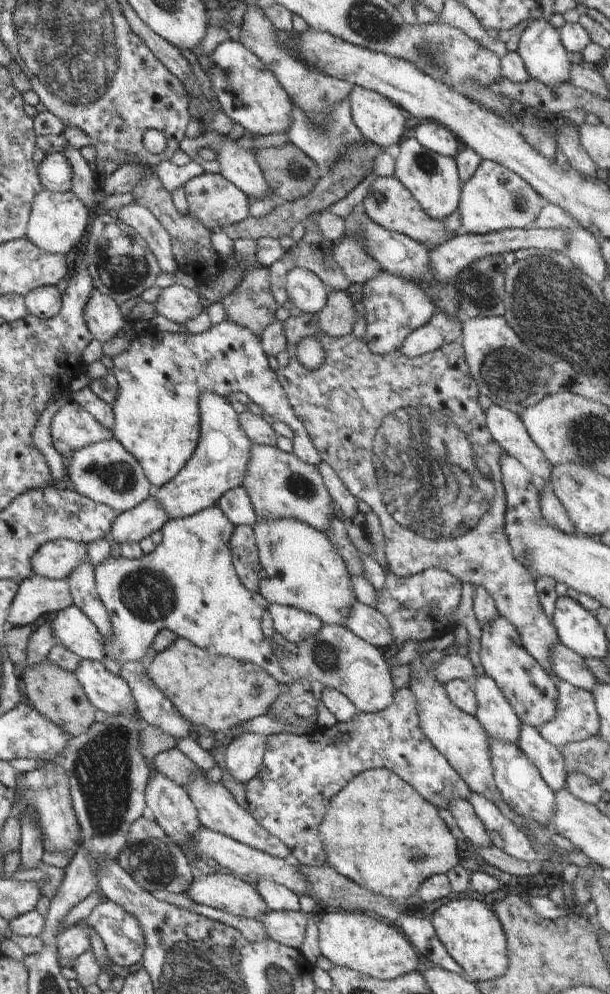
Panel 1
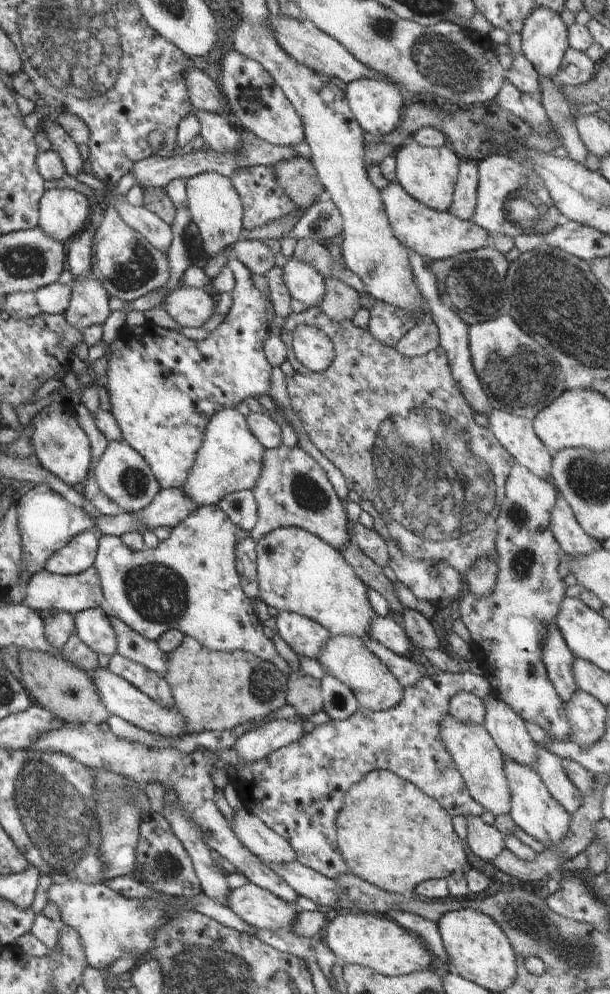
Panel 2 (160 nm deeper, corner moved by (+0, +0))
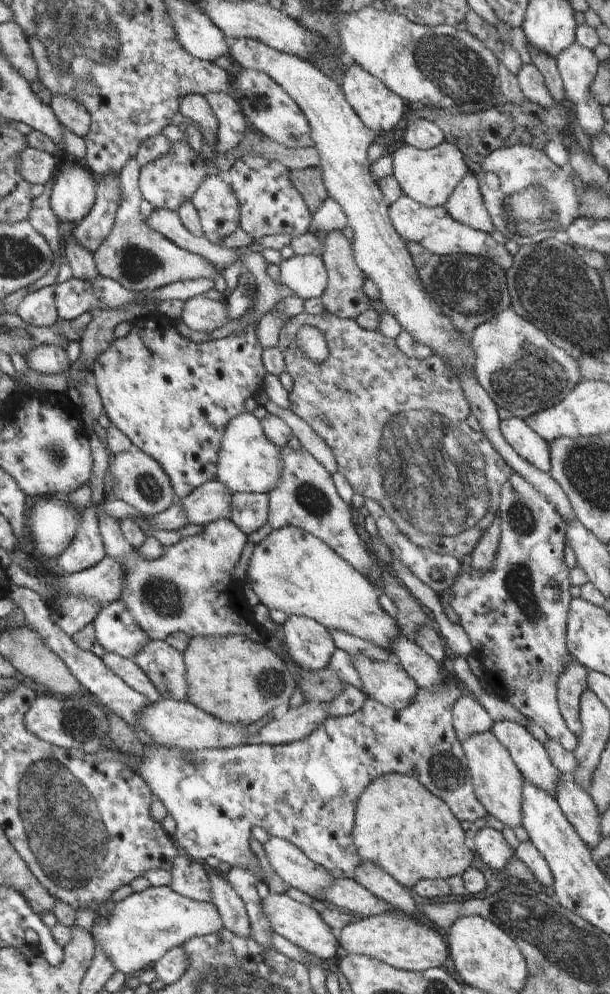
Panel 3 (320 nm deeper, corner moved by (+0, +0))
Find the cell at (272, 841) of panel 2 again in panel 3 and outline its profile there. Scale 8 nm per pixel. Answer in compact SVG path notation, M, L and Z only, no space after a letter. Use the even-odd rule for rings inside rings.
M270 835L262 848L272 870L287 887L296 888L317 900L324 898L324 890L334 882L328 870L314 864L302 850L285 839Z

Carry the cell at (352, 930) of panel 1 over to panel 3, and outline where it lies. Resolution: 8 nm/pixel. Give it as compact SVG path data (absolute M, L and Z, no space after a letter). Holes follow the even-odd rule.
M397 913L359 918L344 926L337 939L342 953L376 958L397 970L425 972L443 967L448 958L447 944L432 924L418 922Z

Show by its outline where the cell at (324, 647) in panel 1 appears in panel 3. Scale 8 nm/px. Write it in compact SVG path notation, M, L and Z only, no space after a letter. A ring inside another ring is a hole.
M348 654L348 656L350 656L350 662L352 662L352 668L358 672L357 679L360 680L360 686L362 686L362 690L364 690L368 699L380 702L383 706L396 711L410 706L410 702L412 702L412 698L419 688L397 661L378 662L369 660L366 656L352 656L352 654Z

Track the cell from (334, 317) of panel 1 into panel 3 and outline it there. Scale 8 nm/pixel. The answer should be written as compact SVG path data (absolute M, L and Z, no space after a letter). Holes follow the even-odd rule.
M332 230L321 236L323 244L322 262L327 272L327 288L322 296L325 311L340 319L355 320L360 314L371 308L371 300L365 294L364 280L366 274L356 266L352 244L341 230Z

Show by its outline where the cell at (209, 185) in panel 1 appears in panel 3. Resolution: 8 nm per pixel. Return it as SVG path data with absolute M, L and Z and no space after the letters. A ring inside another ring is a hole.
M206 176L191 199L204 237L219 245L240 226L240 204L226 176Z

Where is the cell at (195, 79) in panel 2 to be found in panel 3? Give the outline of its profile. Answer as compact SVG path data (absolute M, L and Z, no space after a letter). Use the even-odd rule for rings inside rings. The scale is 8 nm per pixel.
M210 92L204 94L204 100L208 102L209 108L218 120L218 141L215 148L217 152L228 154L242 142L242 138L245 138L249 131L247 120L238 102L228 93Z

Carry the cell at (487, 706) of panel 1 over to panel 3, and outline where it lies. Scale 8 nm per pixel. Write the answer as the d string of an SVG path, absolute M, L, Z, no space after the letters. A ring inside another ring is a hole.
M508 720L494 722L490 731L508 750L522 777L556 799L556 784L562 775L554 768L545 747L535 736L525 727Z

